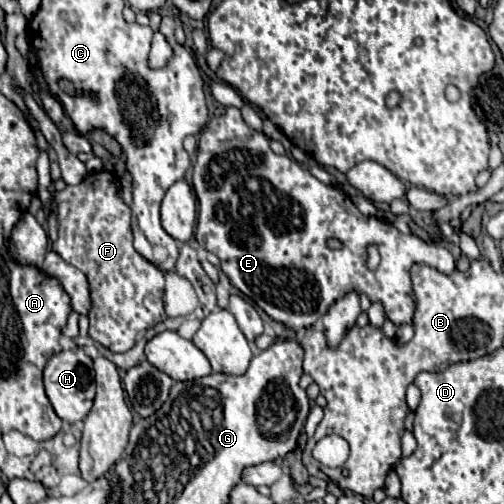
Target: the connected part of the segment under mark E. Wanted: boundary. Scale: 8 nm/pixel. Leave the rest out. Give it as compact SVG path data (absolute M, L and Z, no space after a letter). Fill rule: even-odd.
M227 108L223 116L209 120L201 132L197 162L193 166L193 186L199 200L195 240L221 260L221 270L237 290L253 300L271 320L285 324L293 332L317 324L347 290L355 290L371 302L383 304L385 316L395 326L413 324L415 296L409 274L411 266L425 264L441 274L455 270L455 258L447 248L423 242L413 234L403 234L393 224L375 216L363 216L343 190L319 182L295 158L273 154L269 138L263 132L251 130L237 108ZM331 238L339 240L341 248L329 248L327 240ZM369 246L377 246L381 254L375 270L367 266Z

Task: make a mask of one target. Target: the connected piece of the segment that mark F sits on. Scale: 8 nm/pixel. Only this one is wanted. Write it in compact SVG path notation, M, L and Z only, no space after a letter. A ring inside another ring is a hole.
M107 170L91 172L81 184L57 192L55 204L59 238L53 242L53 250L89 280L93 304L89 312L89 336L111 352L131 350L141 332L151 330L167 318L163 308L165 274L133 248L131 208L121 200L115 176ZM79 216L93 216L89 234L85 226L77 224Z

